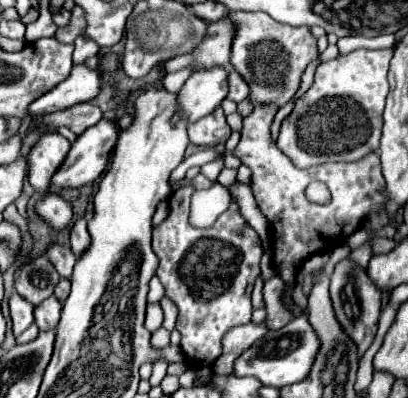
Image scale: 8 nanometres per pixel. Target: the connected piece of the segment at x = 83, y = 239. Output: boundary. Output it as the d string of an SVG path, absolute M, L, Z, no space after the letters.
M85 219L75 221L75 225L71 229L71 251L79 257L85 253L89 243L91 243L91 237L87 233L87 221Z

